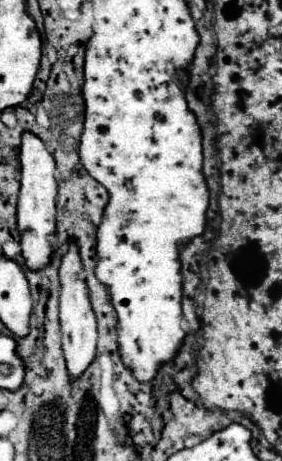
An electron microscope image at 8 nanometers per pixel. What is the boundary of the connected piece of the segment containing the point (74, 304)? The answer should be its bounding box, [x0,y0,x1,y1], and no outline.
[60,238,96,376]

